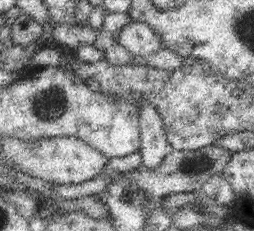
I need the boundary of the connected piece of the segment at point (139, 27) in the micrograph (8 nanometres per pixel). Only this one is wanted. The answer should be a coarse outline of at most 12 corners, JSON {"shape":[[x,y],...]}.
{"shape":[[131,20],[117,43],[134,57],[148,59],[163,43],[146,23]]}

